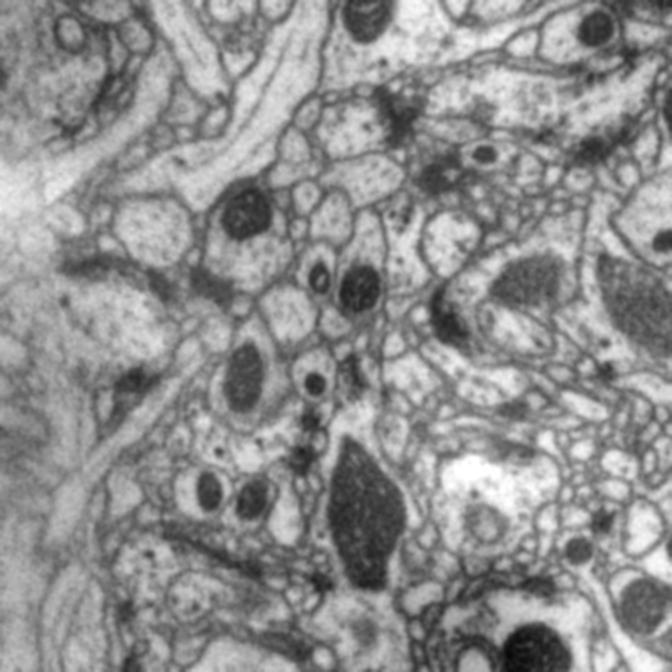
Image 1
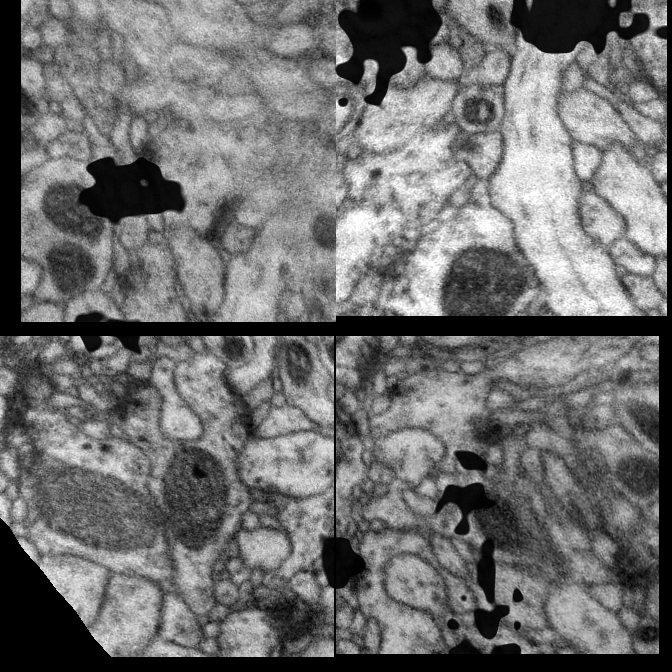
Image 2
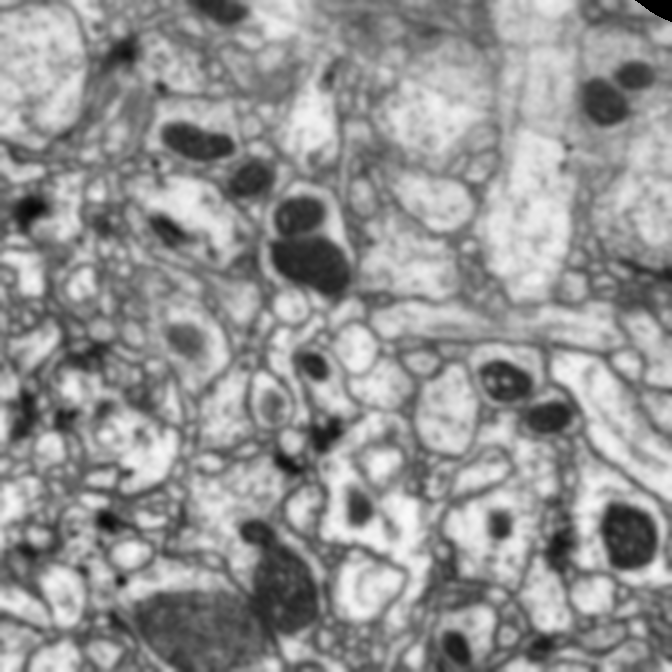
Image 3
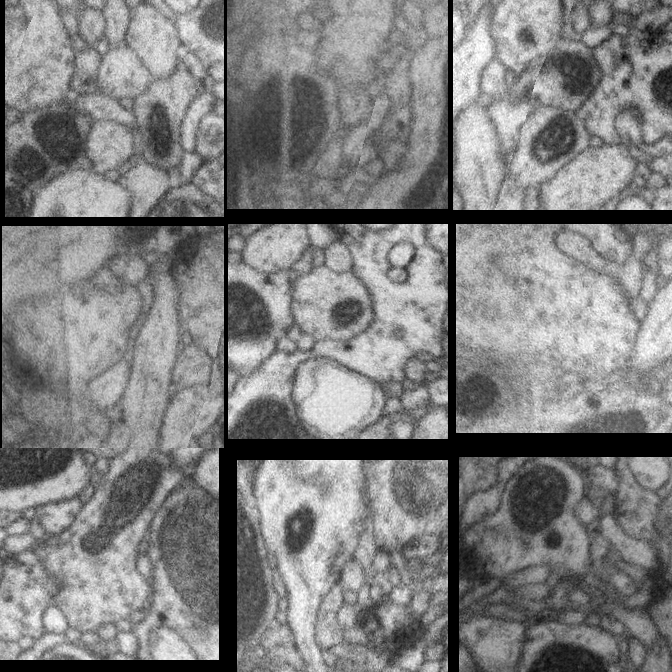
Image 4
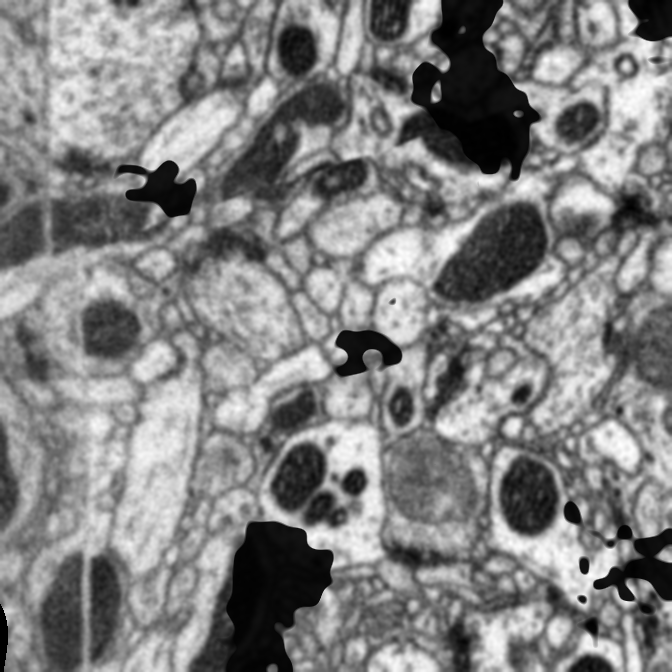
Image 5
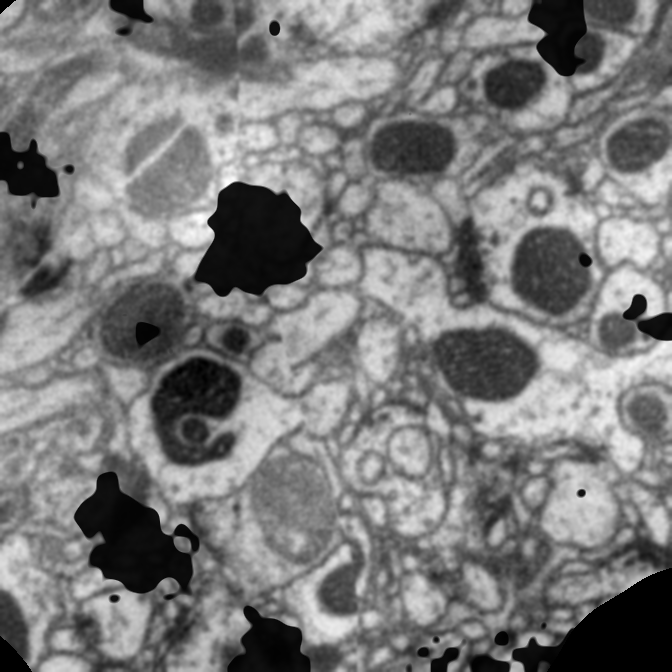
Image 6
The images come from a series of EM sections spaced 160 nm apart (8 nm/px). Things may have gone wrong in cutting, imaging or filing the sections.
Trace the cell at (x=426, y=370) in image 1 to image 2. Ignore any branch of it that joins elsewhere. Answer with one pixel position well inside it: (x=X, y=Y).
(x=200, y=496)

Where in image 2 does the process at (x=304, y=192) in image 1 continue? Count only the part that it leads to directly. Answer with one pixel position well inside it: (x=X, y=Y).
(x=443, y=62)

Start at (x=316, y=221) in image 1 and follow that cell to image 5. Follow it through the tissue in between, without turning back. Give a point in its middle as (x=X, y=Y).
(x=402, y=309)

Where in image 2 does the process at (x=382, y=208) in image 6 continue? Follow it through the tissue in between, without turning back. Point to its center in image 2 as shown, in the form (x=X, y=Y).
(x=391, y=120)

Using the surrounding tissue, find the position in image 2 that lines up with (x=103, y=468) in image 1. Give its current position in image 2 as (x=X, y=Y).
(x=125, y=60)

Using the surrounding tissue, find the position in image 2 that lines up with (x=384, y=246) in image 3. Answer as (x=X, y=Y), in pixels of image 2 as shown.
(x=129, y=269)

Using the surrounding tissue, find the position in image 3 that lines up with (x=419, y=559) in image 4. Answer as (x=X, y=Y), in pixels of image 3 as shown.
(x=119, y=316)

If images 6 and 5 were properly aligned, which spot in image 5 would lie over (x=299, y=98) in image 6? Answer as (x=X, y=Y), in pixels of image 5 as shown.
(x=132, y=220)

